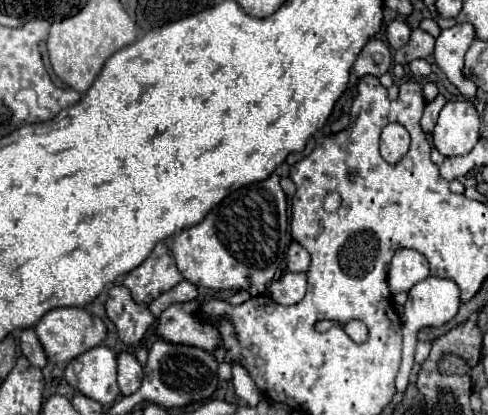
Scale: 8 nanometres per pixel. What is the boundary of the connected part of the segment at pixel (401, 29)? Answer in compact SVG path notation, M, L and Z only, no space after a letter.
M392 20L388 26L386 26L386 38L390 42L392 48L400 48L408 42L408 36L410 36L410 28L406 22L402 20Z

